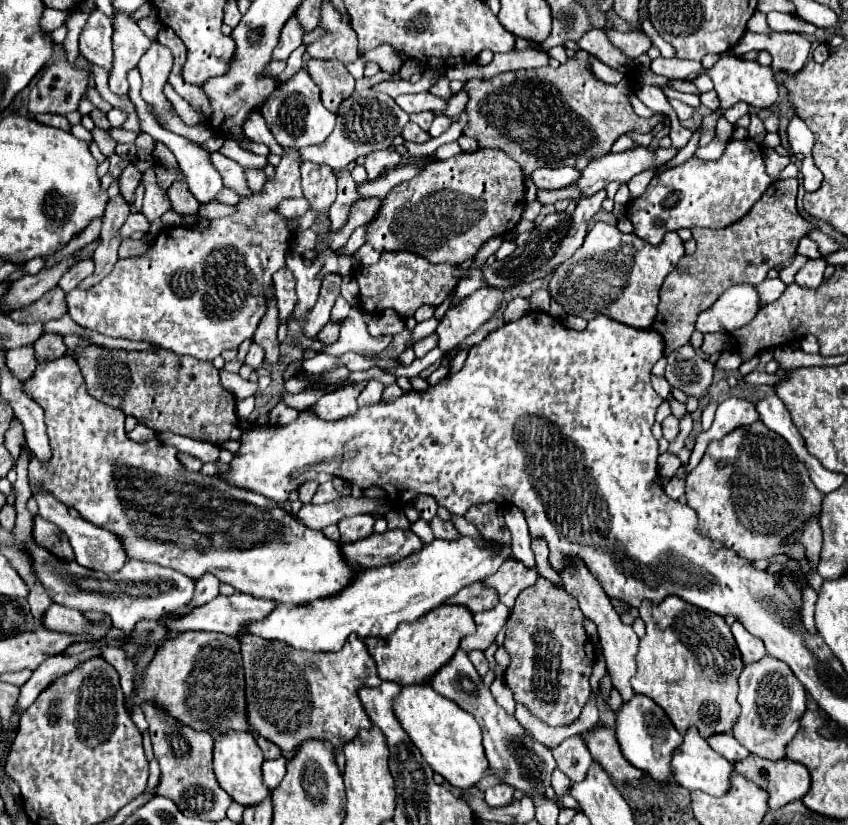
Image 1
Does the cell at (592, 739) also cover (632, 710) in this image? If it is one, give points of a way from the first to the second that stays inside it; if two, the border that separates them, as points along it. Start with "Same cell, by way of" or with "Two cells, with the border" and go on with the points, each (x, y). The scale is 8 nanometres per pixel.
Two cells, with the border (615, 729), (618, 744), (620, 744), (628, 762), (632, 766), (643, 770), (646, 774)

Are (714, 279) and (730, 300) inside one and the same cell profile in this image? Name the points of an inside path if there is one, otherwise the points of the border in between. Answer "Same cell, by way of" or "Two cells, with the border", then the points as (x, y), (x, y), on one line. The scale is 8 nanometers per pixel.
Two cells, with the border (695, 331), (697, 315), (701, 311), (708, 310), (730, 286), (739, 283), (756, 285)

